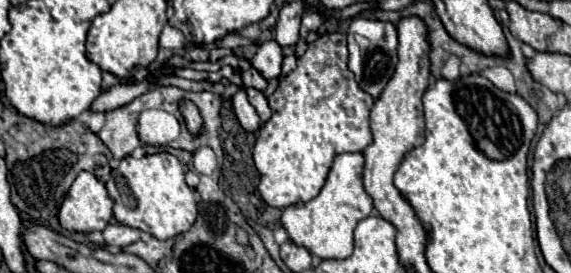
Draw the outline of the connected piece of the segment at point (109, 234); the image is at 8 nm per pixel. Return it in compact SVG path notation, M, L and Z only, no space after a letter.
M107 225L103 229L103 239L105 239L105 245L109 247L115 247L115 249L123 249L135 241L139 241L139 229L133 229L133 227L127 227L127 225Z

